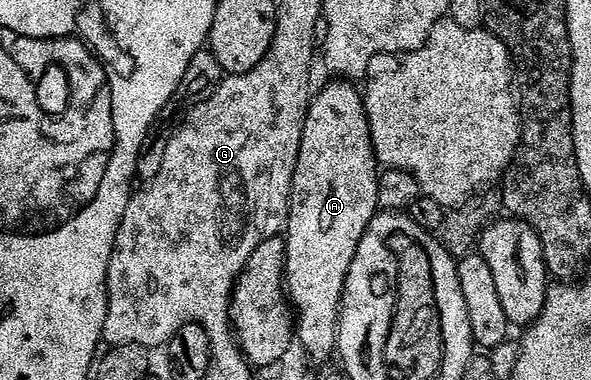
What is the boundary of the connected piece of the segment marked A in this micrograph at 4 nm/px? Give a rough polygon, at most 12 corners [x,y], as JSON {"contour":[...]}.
{"contour":[[312,93],[283,277],[297,342],[336,349],[339,301],[375,213],[363,94]]}

